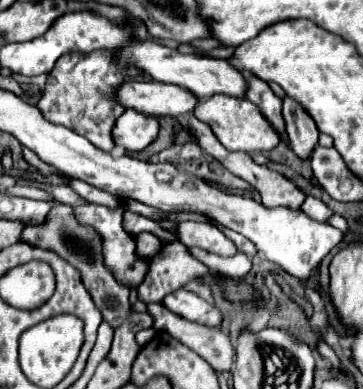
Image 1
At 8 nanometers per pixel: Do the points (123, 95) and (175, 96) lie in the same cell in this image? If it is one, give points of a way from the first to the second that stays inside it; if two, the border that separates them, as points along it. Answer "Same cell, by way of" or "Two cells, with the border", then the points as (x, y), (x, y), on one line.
Same cell, by way of (156, 103)

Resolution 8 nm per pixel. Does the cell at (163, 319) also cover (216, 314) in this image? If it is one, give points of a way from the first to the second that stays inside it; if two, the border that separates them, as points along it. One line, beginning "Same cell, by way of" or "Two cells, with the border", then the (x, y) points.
Two cells, with the border (163, 304), (172, 313), (176, 313), (176, 315), (180, 315), (180, 317), (192, 323), (199, 323), (206, 327), (221, 328)

